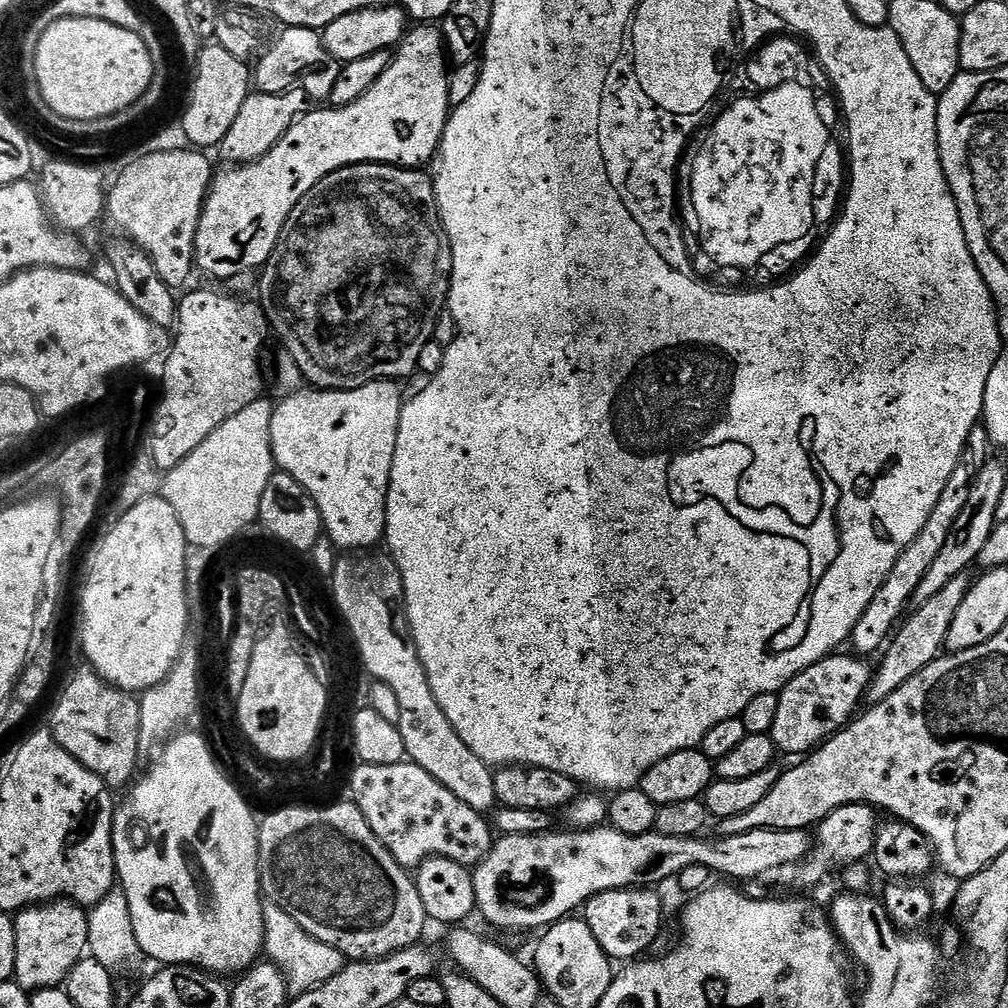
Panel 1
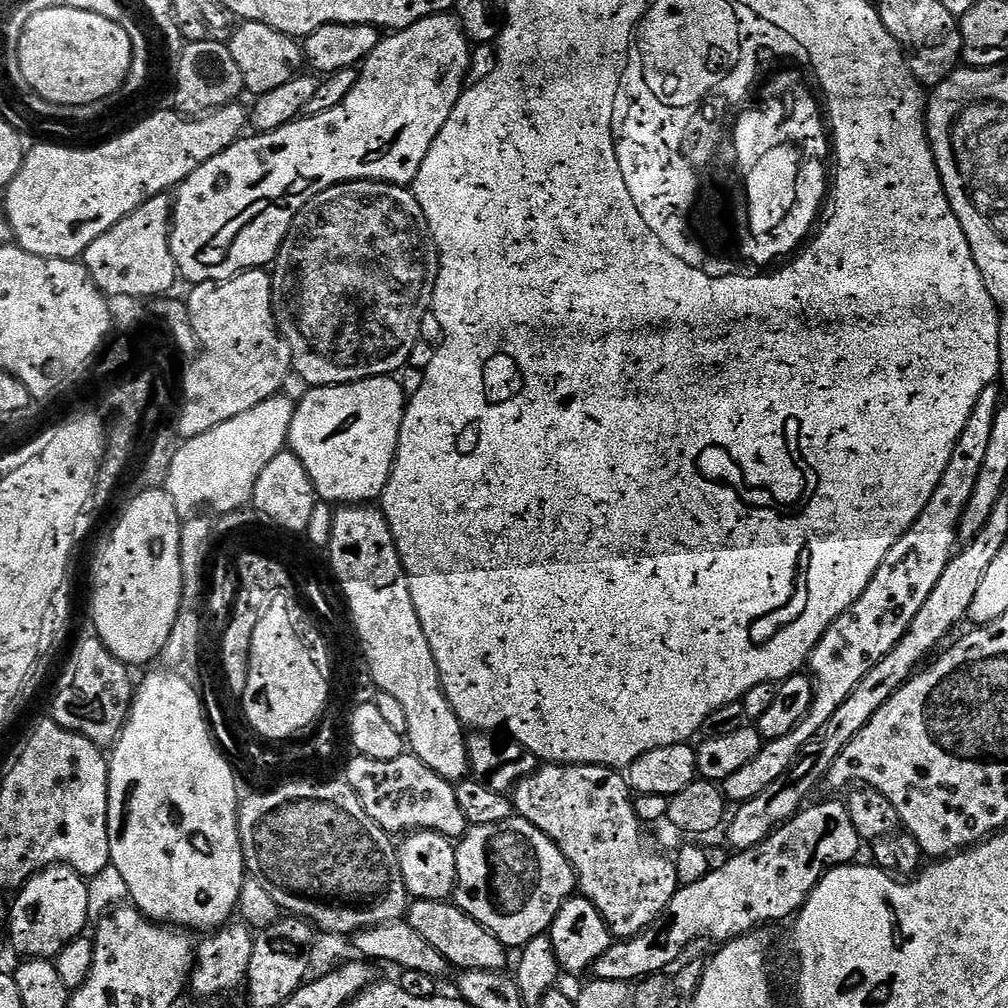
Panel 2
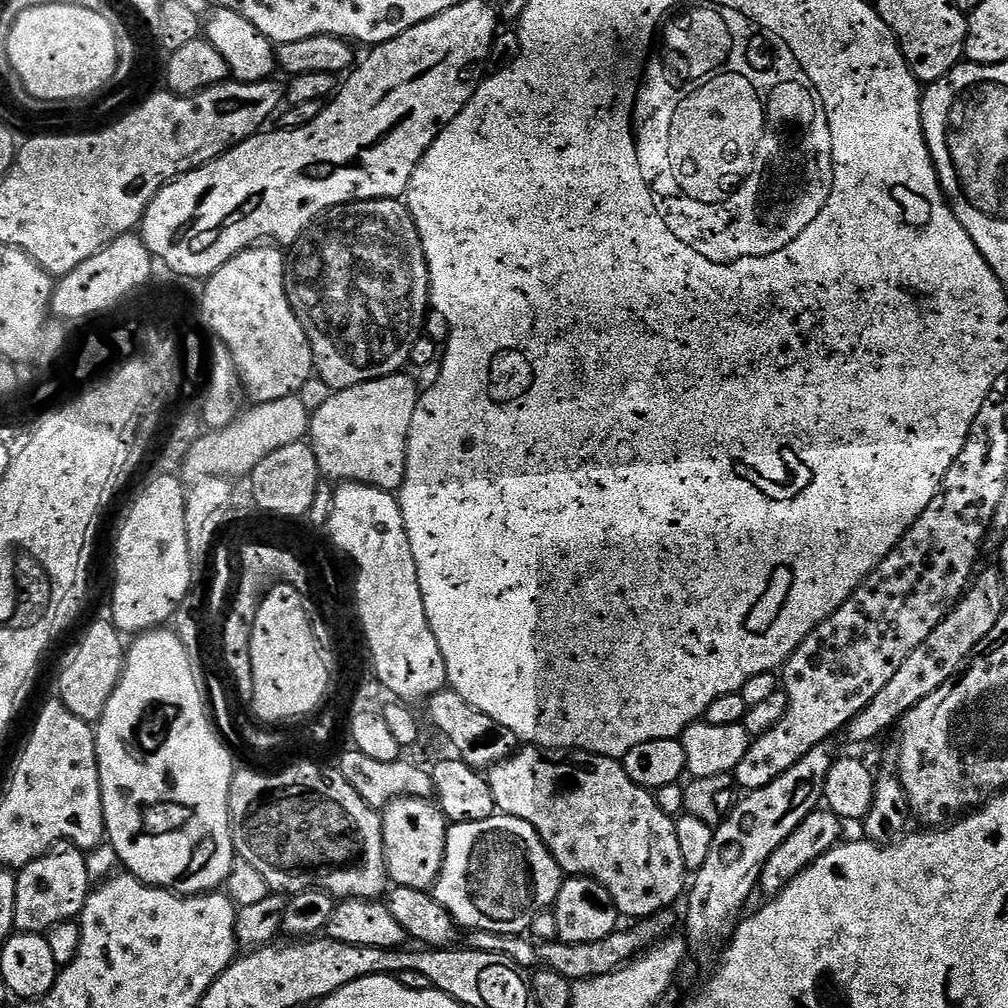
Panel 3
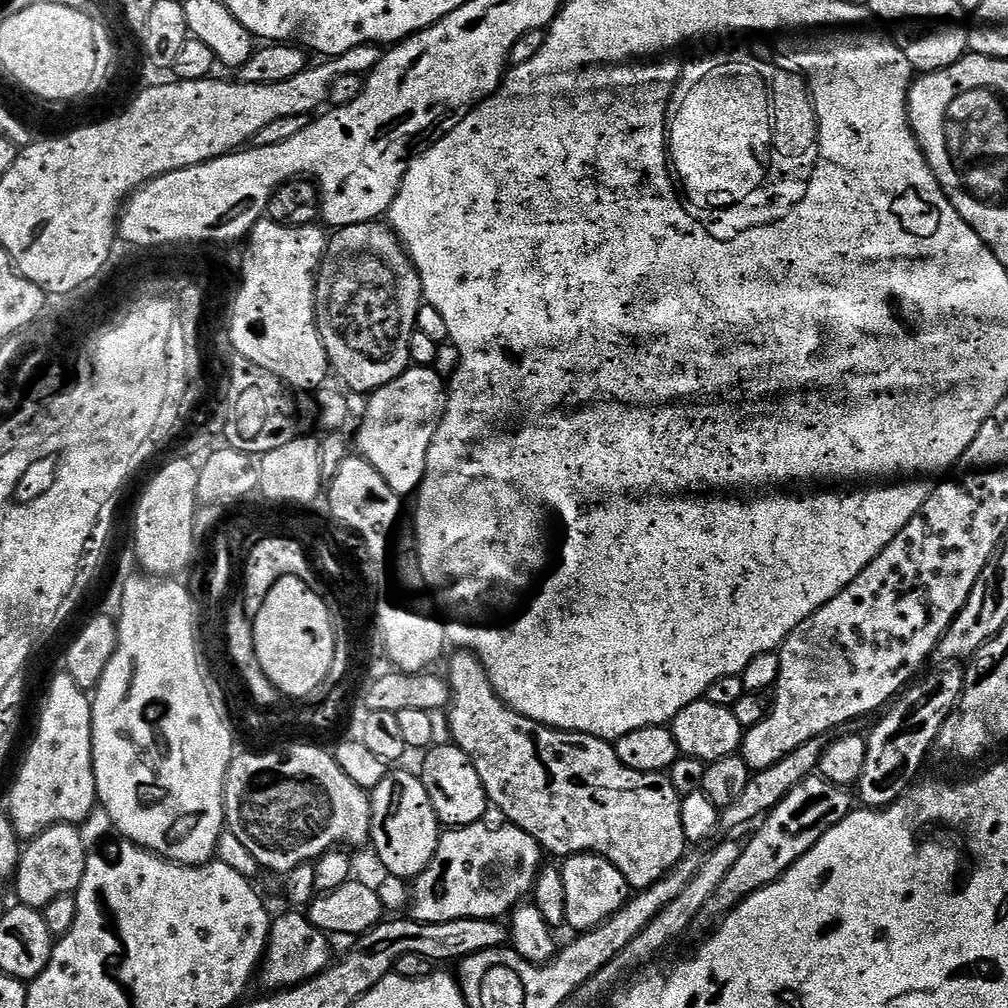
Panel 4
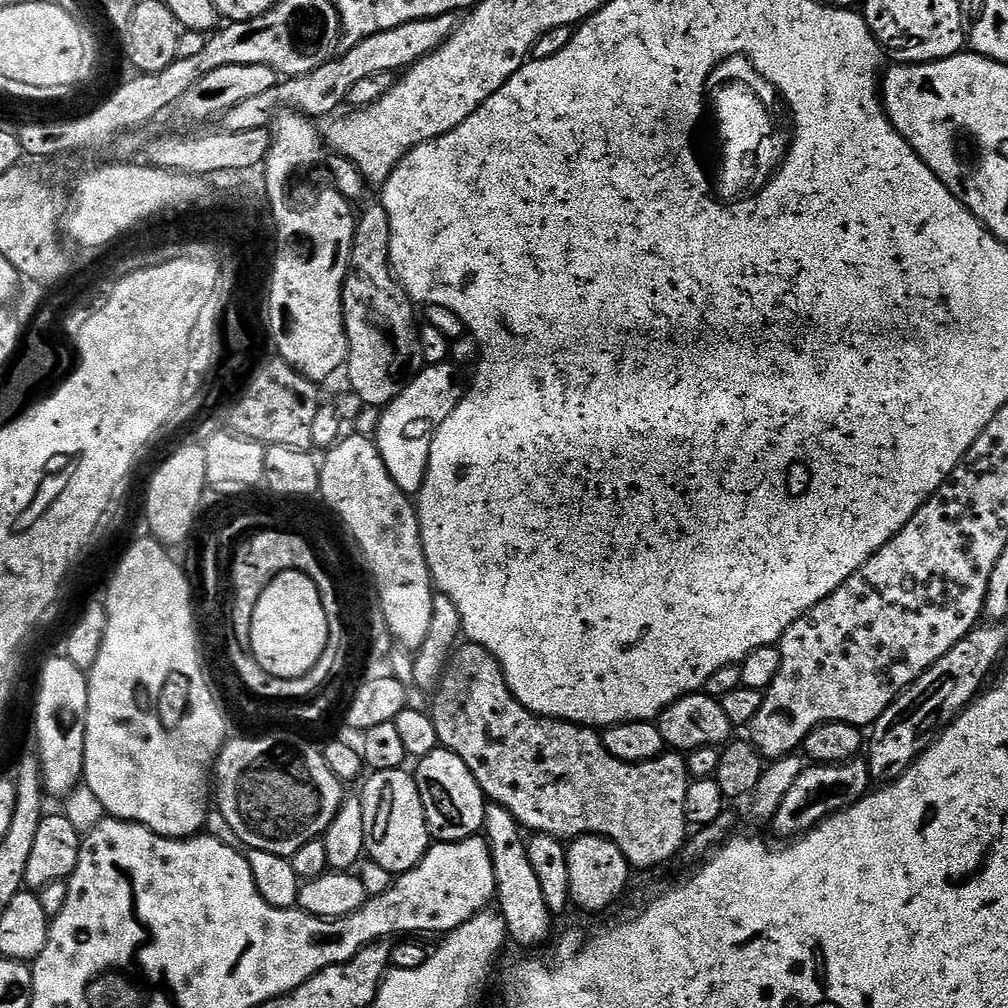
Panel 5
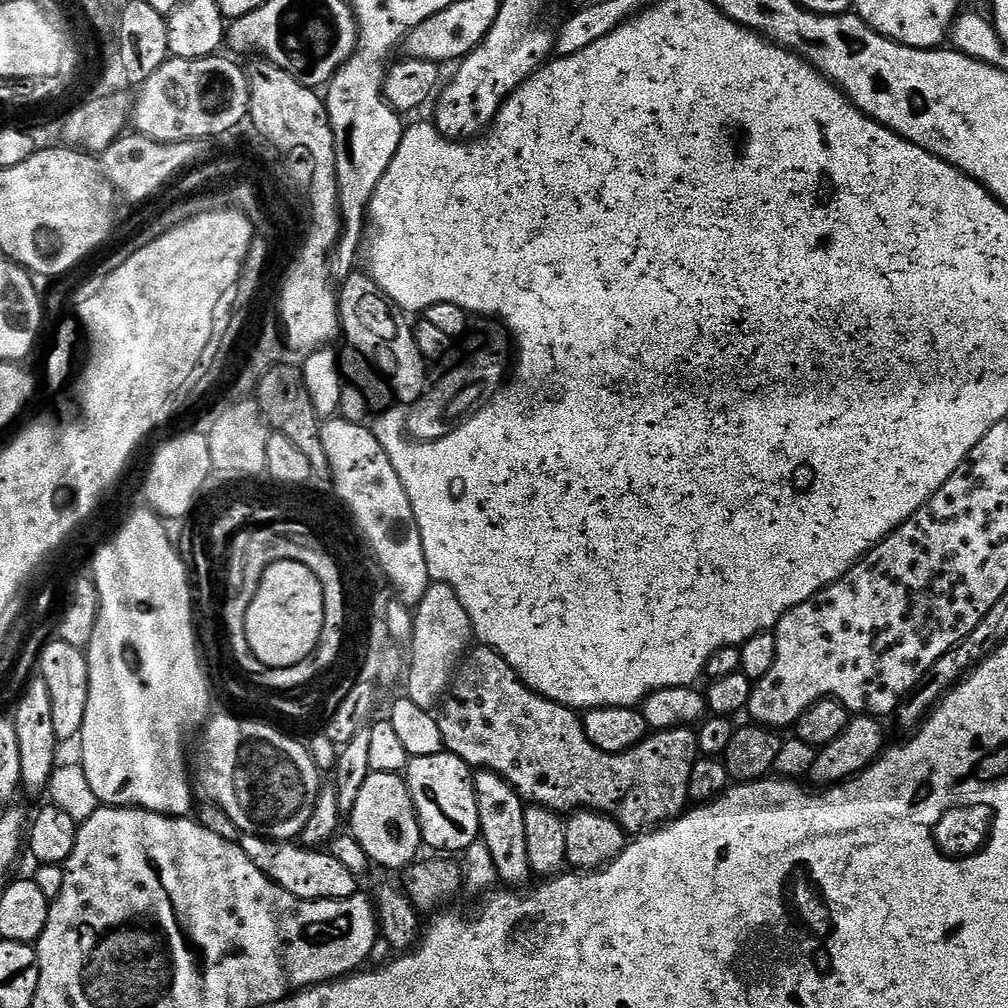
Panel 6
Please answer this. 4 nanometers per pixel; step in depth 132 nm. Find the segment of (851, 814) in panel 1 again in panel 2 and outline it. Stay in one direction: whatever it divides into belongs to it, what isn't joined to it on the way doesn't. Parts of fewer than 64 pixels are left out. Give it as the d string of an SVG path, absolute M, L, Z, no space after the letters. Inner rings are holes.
M828 800L825 804L809 803L807 807L796 813L791 820L781 824L767 840L758 848L745 848L737 851L736 856L729 858L725 864L717 863L712 871L702 878L702 882L694 882L677 888L674 898L662 910L662 914L645 932L639 932L628 940L616 940L591 966L590 972L597 980L622 982L631 985L645 978L655 977L656 972L664 972L695 940L703 936L713 936L719 942L747 936L760 930L763 924L772 924L775 920L791 921L801 906L808 901L808 896L816 888L825 872L838 868L842 864L853 863L862 847L858 830L854 830L854 822L850 822L847 803Z

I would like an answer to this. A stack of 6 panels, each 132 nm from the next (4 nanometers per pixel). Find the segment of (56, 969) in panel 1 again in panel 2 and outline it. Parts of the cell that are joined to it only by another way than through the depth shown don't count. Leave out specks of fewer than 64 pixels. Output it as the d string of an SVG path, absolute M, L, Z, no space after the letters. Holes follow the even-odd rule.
M51 864L36 876L31 876L24 887L15 893L16 901L12 900L7 909L6 926L8 936L12 939L12 948L20 958L30 960L55 961L56 956L74 938L85 935L90 919L90 894L88 893L88 880L75 872L69 864Z

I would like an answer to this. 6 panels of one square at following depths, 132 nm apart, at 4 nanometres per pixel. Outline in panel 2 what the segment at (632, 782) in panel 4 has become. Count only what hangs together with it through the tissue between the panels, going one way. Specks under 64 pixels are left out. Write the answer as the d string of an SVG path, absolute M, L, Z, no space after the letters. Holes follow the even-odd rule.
M545 763L543 766L537 767L534 774L530 774L523 782L516 785L514 791L511 793L510 799L515 811L518 813L519 819L529 820L534 827L538 830L542 830L542 834L546 834L562 850L562 854L568 859L570 866L575 870L578 877L579 895L585 896L585 898L596 907L598 914L602 914L606 926L610 929L616 940L628 940L631 936L639 934L639 932L645 932L645 930L660 917L662 910L666 910L670 898L674 898L677 888L681 887L678 882L675 863L673 863L669 857L667 860L658 849L652 848L651 842L648 841L648 836L644 833L647 832L645 825L641 824L639 818L637 818L636 811L632 805L634 793L632 789L628 787L627 779L625 779L617 769L603 768L597 764Z

